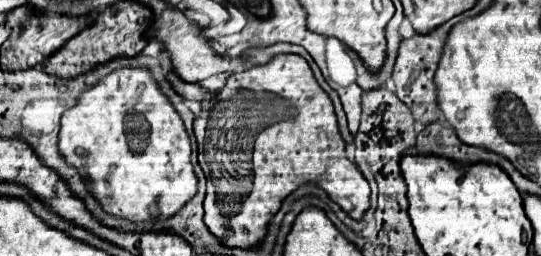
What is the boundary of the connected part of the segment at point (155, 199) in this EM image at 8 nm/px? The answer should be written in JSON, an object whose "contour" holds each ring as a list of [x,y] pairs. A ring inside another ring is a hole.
{"contour":[[[118,68],[118,70],[112,70],[110,74],[102,76],[94,86],[86,88],[80,94],[80,98],[76,100],[76,104],[62,114],[62,128],[60,128],[60,142],[58,142],[58,146],[60,146],[60,154],[68,160],[68,164],[78,168],[80,176],[86,178],[88,190],[98,198],[98,202],[102,204],[102,208],[108,214],[116,214],[116,216],[122,216],[122,218],[128,218],[128,220],[134,220],[134,222],[150,220],[150,218],[168,218],[168,216],[176,214],[196,194],[196,182],[198,180],[196,180],[196,174],[194,174],[192,162],[190,162],[190,138],[186,134],[184,122],[178,116],[178,112],[174,110],[174,106],[168,100],[168,96],[160,90],[158,82],[154,80],[154,76],[152,76],[152,72],[148,68]]]}

